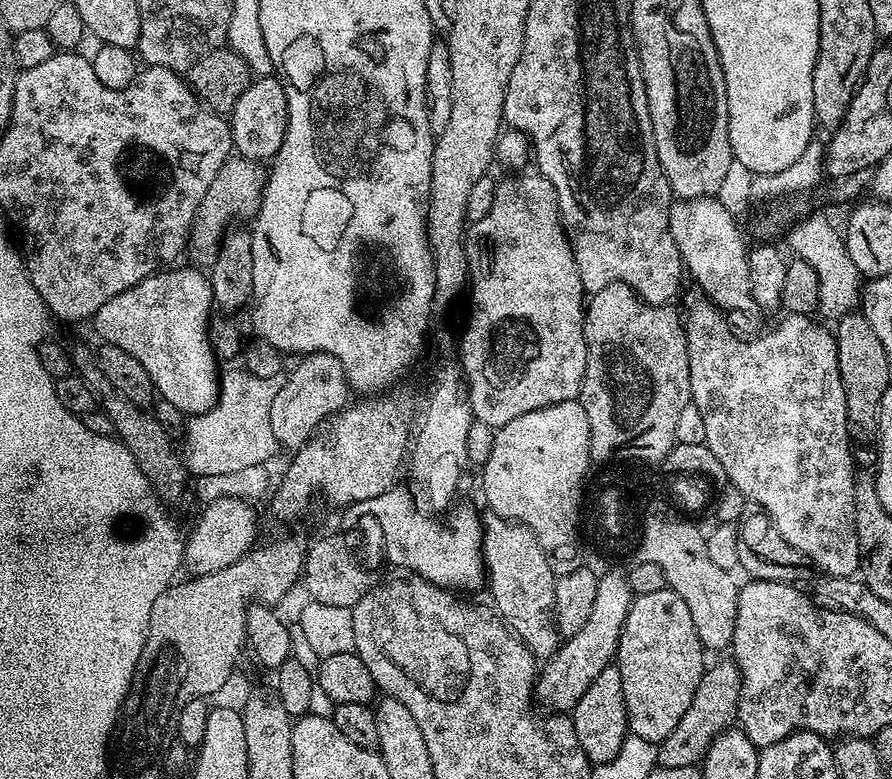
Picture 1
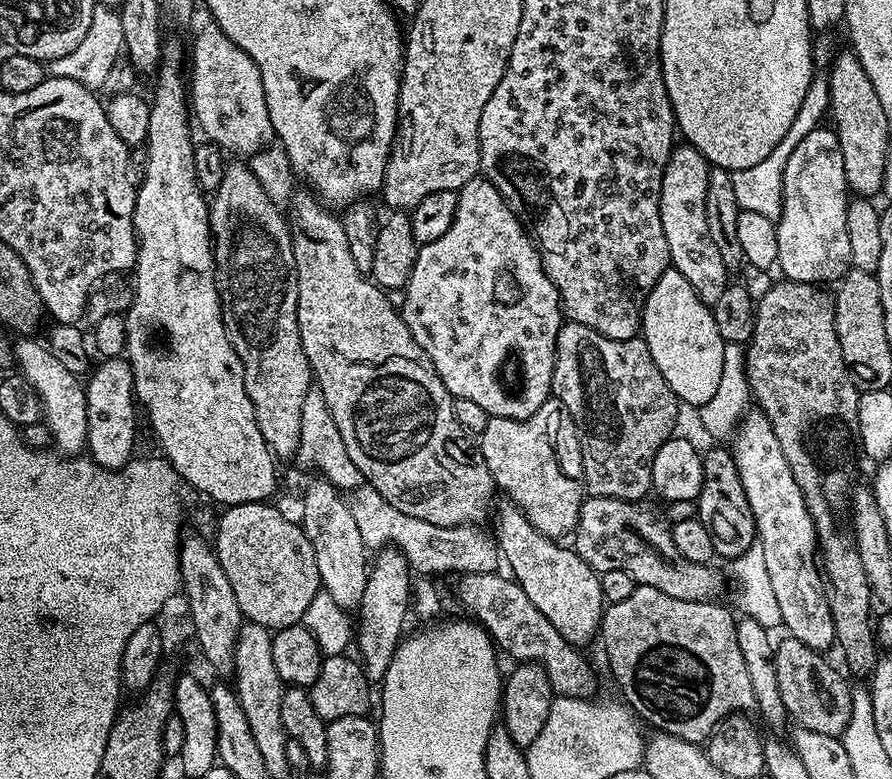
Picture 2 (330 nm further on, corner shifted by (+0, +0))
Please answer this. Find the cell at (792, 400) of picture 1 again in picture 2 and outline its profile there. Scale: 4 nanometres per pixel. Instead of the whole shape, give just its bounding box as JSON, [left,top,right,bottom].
[730,410,836,653]

